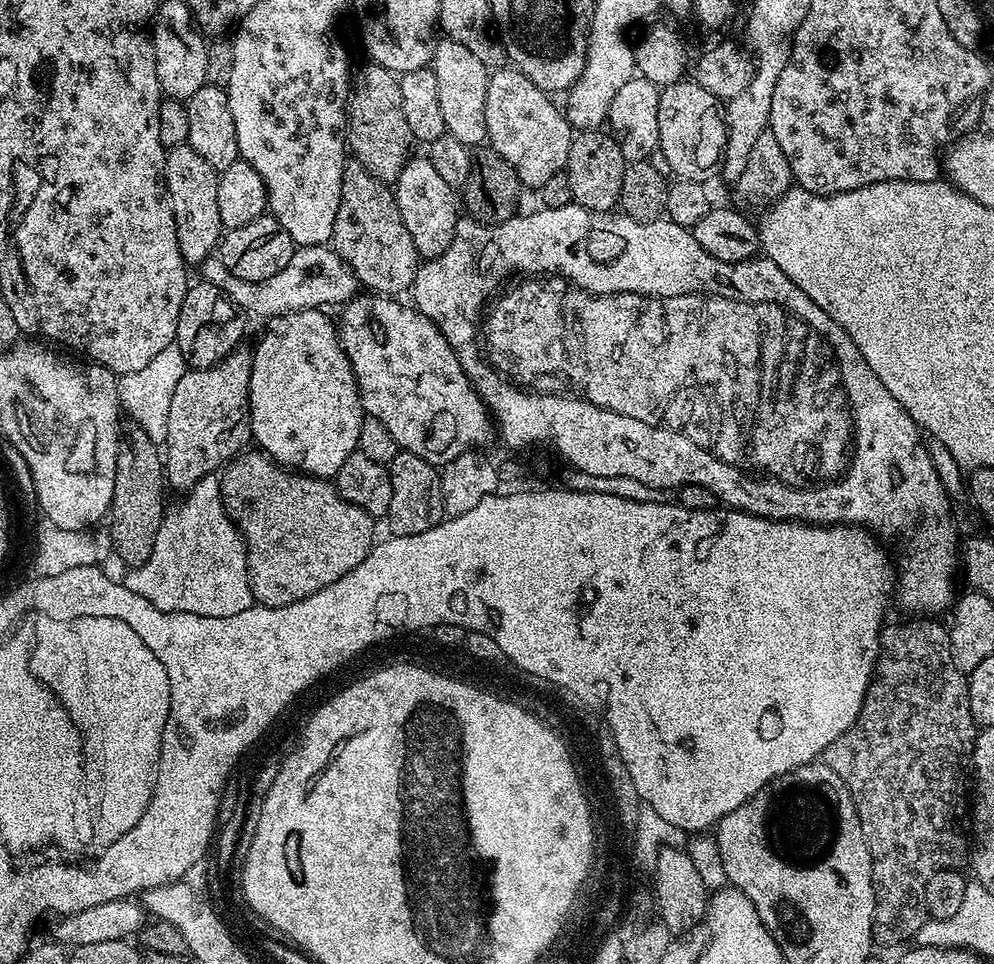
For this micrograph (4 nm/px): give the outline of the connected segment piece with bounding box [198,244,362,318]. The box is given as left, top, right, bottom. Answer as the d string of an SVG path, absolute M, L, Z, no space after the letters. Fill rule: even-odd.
M328 244L297 247L295 254L270 278L262 278L262 282L246 282L242 278L234 278L230 270L220 260L219 255L213 254L199 265L198 272L206 283L218 286L232 300L237 309L243 310L249 317L285 316L307 308L323 309L324 304L343 306L358 295L362 285L360 279L352 273L352 267ZM242 308L245 308L242 309Z

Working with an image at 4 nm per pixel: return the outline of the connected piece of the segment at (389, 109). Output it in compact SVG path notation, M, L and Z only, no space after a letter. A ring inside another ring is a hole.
M371 62L365 63L365 68L355 73L354 83L350 89L348 101L348 130L346 133L346 144L349 149L356 151L355 159L374 178L385 182L395 182L407 166L410 157L413 155L412 131L406 123L406 114L402 114L402 86L400 76L397 73L386 70L380 64Z

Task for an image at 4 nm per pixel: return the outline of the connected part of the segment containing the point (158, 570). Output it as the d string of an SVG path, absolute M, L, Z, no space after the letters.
M203 476L164 513L154 550L144 565L133 567L122 583L134 594L142 594L158 610L226 618L253 607L246 566L246 546L239 528L224 511L220 477Z

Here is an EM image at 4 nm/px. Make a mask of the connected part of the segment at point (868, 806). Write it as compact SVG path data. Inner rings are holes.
M914 618L910 624L904 624L900 632L908 636L908 648L896 648L892 656L881 655L876 661L876 671L872 673L872 681L868 683L866 698L862 702L862 710L858 718L830 746L826 746L822 757L822 763L830 766L838 778L850 790L854 798L854 806L858 810L858 818L862 822L862 834L866 838L866 846L870 850L872 859L872 885L874 886L874 922L872 923L872 939L877 945L884 948L896 948L899 944L907 945L918 934L918 930L924 925L926 913L924 911L924 891L926 882L934 878L943 868L954 868L957 870L965 867L970 856L970 836L966 831L966 824L960 819L967 817L970 812L970 776L964 773L964 767L969 767L972 759L972 749L976 746L978 726L970 714L970 698L968 697L968 677L965 673L954 666L954 658L950 658L950 642L948 641L948 629L936 618Z

